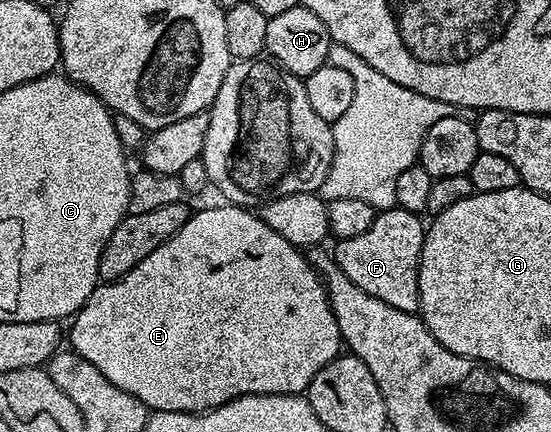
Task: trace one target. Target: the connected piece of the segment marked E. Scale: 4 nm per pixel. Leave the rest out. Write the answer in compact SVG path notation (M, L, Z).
M231 204L212 206L209 210L189 213L186 224L166 240L146 260L142 260L126 276L117 282L106 282L97 285L96 291L86 300L81 310L77 310L71 319L72 344L71 349L84 357L98 368L112 385L122 392L136 397L149 411L155 412L186 412L187 414L202 414L205 410L213 410L235 398L247 394L291 394L300 396L307 391L314 376L322 372L328 362L337 358L342 350L342 339L332 311L326 308L326 295L319 274L312 269L307 257L297 247L291 246L278 232L274 232L251 209Z

